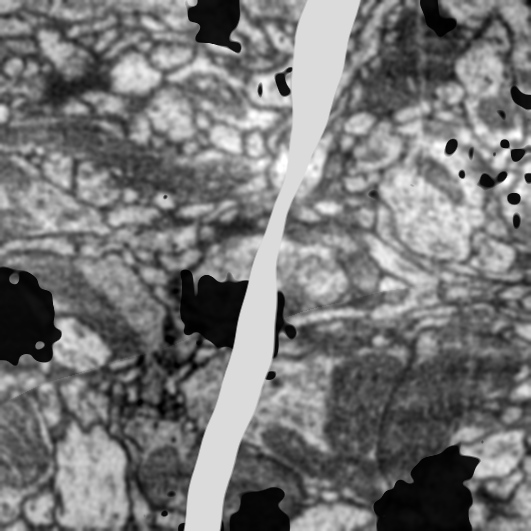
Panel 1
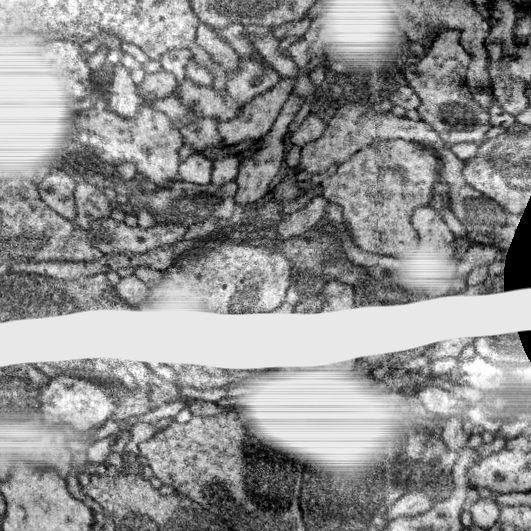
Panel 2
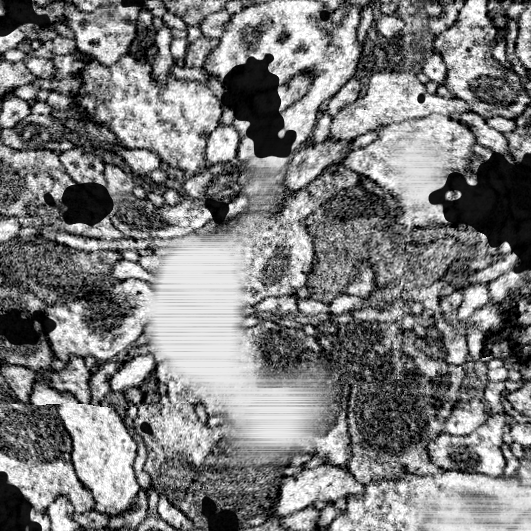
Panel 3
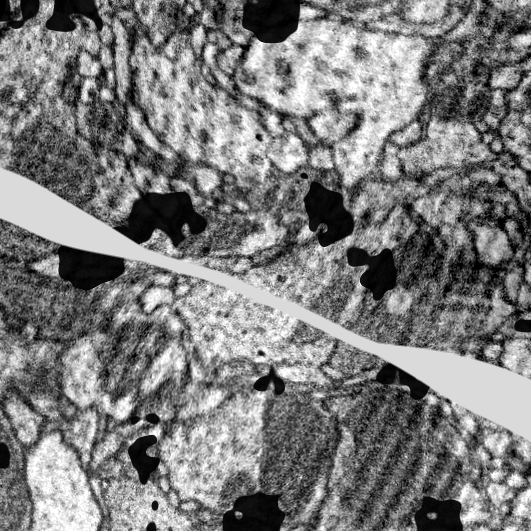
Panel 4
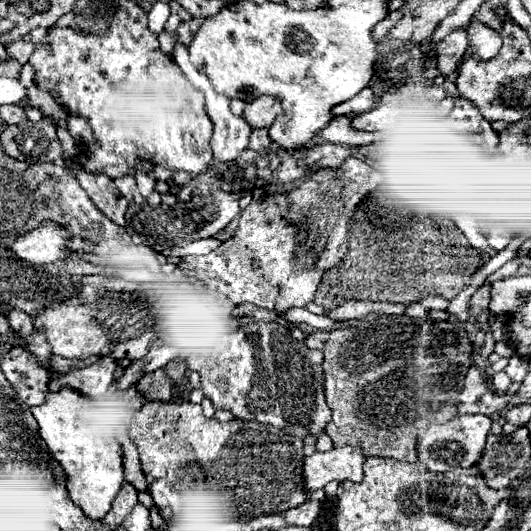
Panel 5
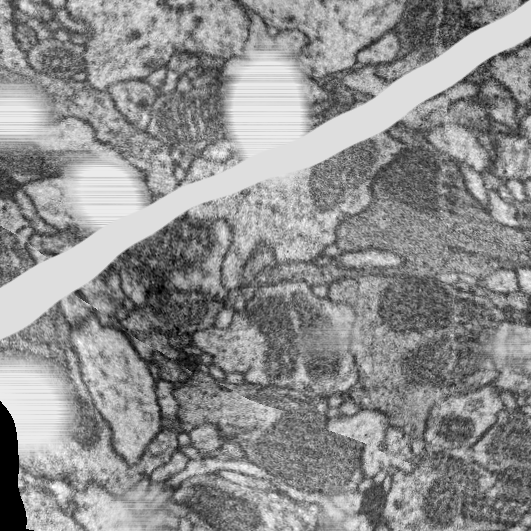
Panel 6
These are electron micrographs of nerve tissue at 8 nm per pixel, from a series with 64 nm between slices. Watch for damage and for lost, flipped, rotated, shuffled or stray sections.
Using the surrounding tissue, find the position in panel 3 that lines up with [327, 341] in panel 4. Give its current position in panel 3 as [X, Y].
[296, 271]

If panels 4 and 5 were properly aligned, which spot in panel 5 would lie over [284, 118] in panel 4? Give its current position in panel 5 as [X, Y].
[228, 99]

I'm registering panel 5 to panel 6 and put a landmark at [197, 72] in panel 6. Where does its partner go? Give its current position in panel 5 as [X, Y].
[166, 184]

